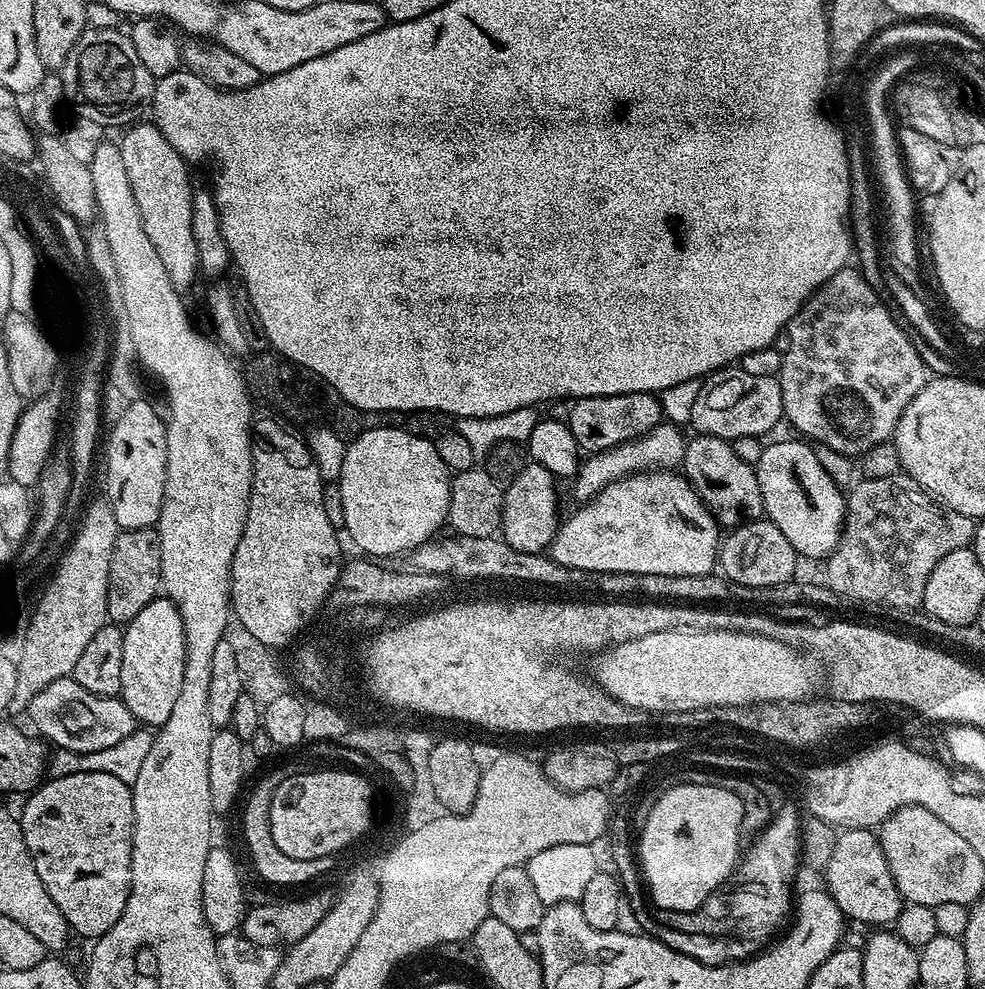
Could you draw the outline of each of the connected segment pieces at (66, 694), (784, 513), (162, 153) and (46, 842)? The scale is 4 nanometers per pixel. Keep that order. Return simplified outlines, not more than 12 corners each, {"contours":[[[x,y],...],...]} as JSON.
{"contours":[[[71,675],[50,682],[26,716],[49,745],[106,750],[138,728],[123,700]],[[803,439],[769,443],[754,466],[790,546],[823,561],[846,496]],[[155,123],[118,140],[170,282],[200,272],[189,165]],[[43,781],[19,813],[34,870],[80,936],[132,889],[132,789]]]}

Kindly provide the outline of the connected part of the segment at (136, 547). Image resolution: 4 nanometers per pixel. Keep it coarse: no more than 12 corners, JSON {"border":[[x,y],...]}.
{"border":[[120,530],[108,620],[127,626],[161,588],[159,531]]}

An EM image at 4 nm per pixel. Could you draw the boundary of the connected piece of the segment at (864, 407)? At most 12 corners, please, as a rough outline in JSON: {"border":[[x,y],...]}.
{"border":[[859,267],[786,329],[787,423],[859,458],[926,383]]}

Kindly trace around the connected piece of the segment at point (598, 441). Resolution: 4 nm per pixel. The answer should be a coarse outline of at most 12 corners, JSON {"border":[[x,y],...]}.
{"border":[[650,392],[582,396],[566,415],[576,445],[605,452],[661,423]]}

